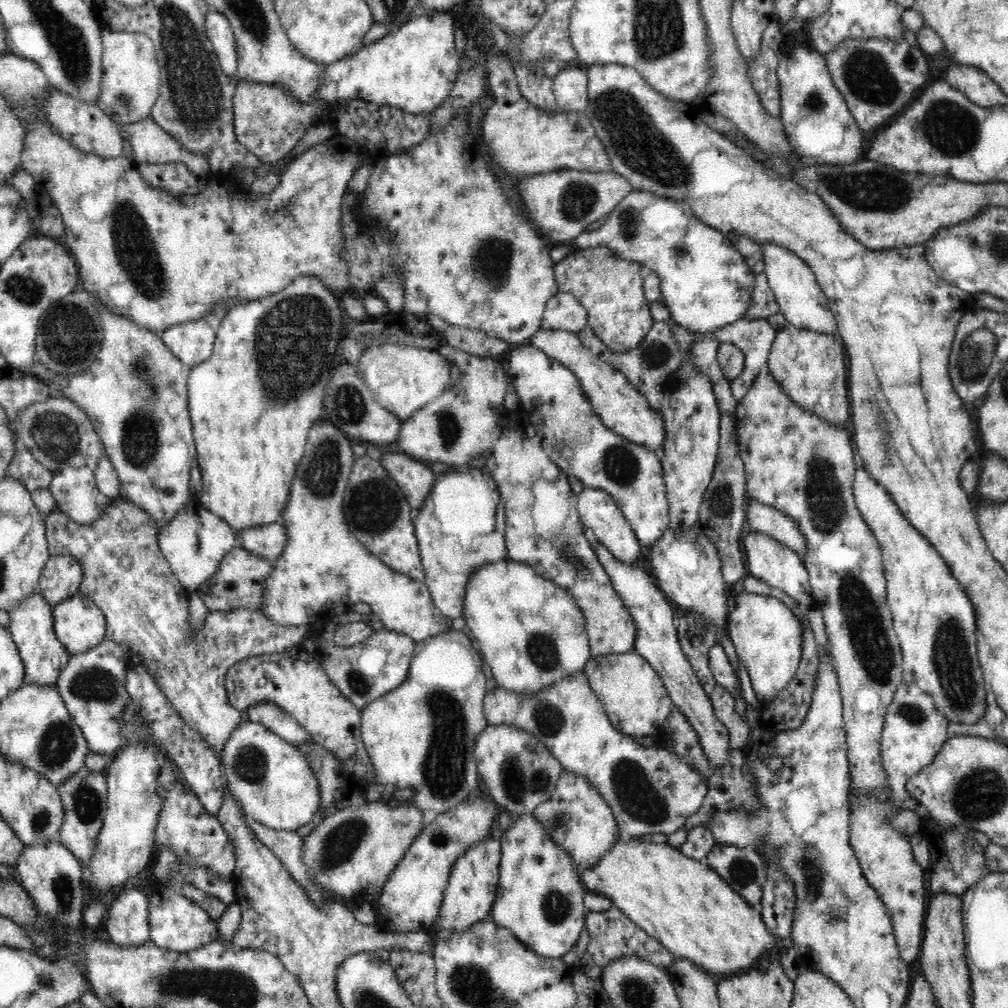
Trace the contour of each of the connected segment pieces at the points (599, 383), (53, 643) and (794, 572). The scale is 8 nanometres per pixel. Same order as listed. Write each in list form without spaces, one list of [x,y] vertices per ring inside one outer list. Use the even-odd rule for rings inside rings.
[[[540,327],[528,340],[527,344],[539,348],[552,360],[568,367],[580,381],[583,393],[590,401],[592,410],[601,421],[612,431],[615,431],[629,441],[639,446],[648,447],[651,451],[660,453],[665,441],[665,424],[661,411],[651,409],[647,398],[632,386],[623,372],[615,369],[605,360],[594,356],[589,348],[582,344],[578,333],[564,329],[546,330]]]
[[[36,584],[34,592],[20,602],[20,606],[10,610],[9,632],[18,647],[25,668],[24,682],[38,686],[55,686],[57,678],[68,664],[71,654],[56,637],[54,631],[53,606],[39,591]]]
[[[750,529],[745,530],[741,544],[745,560],[748,562],[749,575],[755,576],[762,582],[786,592],[788,596],[794,598],[801,606],[815,604],[815,598],[812,596],[812,589],[809,583],[809,572],[805,563],[802,563],[802,559],[794,551],[790,550],[788,546],[781,545],[775,538]]]

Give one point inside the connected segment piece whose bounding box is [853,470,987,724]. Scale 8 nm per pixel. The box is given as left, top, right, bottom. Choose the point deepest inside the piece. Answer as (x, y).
(934, 619)

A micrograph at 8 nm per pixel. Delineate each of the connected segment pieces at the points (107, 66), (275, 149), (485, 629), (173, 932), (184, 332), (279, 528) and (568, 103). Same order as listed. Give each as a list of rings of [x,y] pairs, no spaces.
[[[108,28],[101,33],[101,40],[103,43],[101,63],[104,70],[104,78],[101,79],[102,89],[97,105],[119,125],[132,124],[132,122],[138,122],[143,118],[150,117],[161,88],[161,68],[157,62],[155,44],[144,33],[112,31]]]
[[[239,79],[233,96],[233,123],[238,143],[269,166],[294,150],[306,130],[316,126],[318,116],[324,111],[323,101],[300,102],[280,86],[266,86],[242,79]]]
[[[508,559],[476,568],[465,586],[464,604],[463,618],[466,620],[466,626],[472,631],[476,640],[480,643],[480,652],[483,656],[483,660],[485,660],[486,664],[490,666],[493,678],[497,681],[498,687],[516,691],[517,693],[532,695],[544,687],[552,686],[555,682],[561,681],[562,677],[575,675],[580,671],[584,671],[585,666],[592,657],[589,637],[585,628],[585,616],[580,610],[578,603],[576,603],[576,600],[574,600],[574,597],[556,583],[546,578],[542,578],[542,576],[536,573],[530,566]]]
[[[162,888],[158,894],[150,896],[150,941],[160,948],[188,953],[208,943],[214,942],[217,935],[217,921],[200,908],[195,902],[175,889]]]
[[[202,318],[171,326],[160,337],[184,365],[192,368],[211,357],[215,336],[216,332]]]
[[[277,522],[242,530],[237,534],[236,544],[254,556],[274,562],[284,552],[287,540],[286,527],[282,522]]]
[[[572,64],[553,78],[553,93],[558,110],[586,112],[589,104],[587,93],[588,76],[586,67]]]

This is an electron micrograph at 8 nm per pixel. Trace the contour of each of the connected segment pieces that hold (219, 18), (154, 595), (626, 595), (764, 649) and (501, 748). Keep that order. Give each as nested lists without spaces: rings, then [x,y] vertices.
[[[217,11],[206,14],[206,35],[214,47],[222,72],[226,77],[236,77],[239,55],[236,51],[236,37],[226,16]]]
[[[124,497],[112,499],[112,504],[94,524],[80,525],[71,520],[59,508],[46,517],[46,538],[51,556],[72,556],[82,567],[83,577],[79,593],[88,597],[104,613],[108,622],[106,638],[128,646],[143,656],[143,666],[156,681],[158,688],[173,704],[176,715],[198,733],[204,735],[214,753],[221,757],[226,741],[240,723],[250,721],[247,712],[230,706],[225,687],[227,672],[243,658],[259,654],[284,652],[303,643],[310,626],[282,627],[272,624],[260,610],[234,609],[233,611],[210,611],[204,628],[193,632],[189,622],[189,594],[178,577],[172,572],[157,541],[158,522],[154,522],[144,510]]]
[[[600,541],[594,544],[593,549],[604,571],[611,578],[616,594],[619,594],[636,623],[635,653],[645,658],[661,676],[674,705],[682,711],[683,715],[686,715],[686,719],[692,723],[692,728],[698,733],[702,751],[711,767],[718,769],[728,765],[731,749],[729,730],[716,718],[709,695],[704,692],[703,684],[691,667],[688,657],[683,653],[669,599],[644,570],[618,561]]]
[[[743,589],[736,597],[734,610],[729,612],[727,626],[737,656],[746,667],[756,698],[765,706],[776,698],[796,674],[802,652],[801,637],[804,634],[800,620],[783,601],[770,595],[748,593]]]
[[[506,724],[488,725],[475,742],[474,756],[479,777],[488,786],[489,796],[502,810],[533,813],[536,807],[550,798],[563,773],[560,761],[533,734]]]

